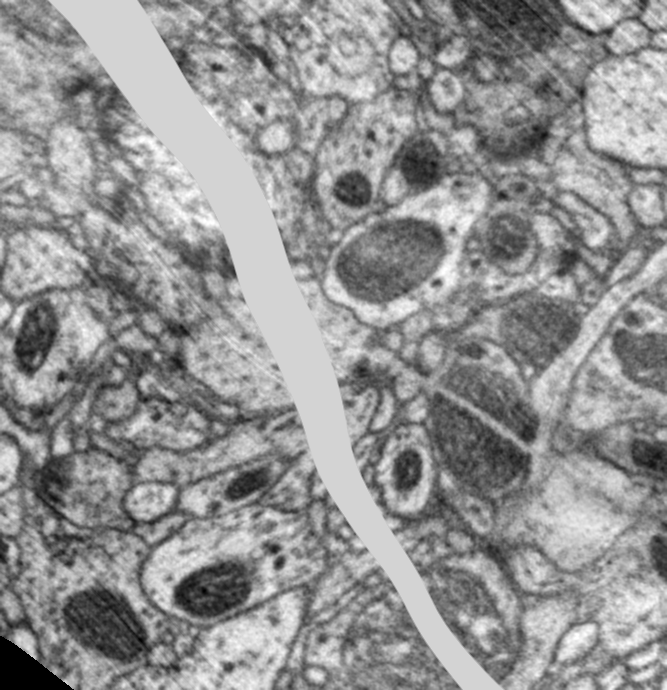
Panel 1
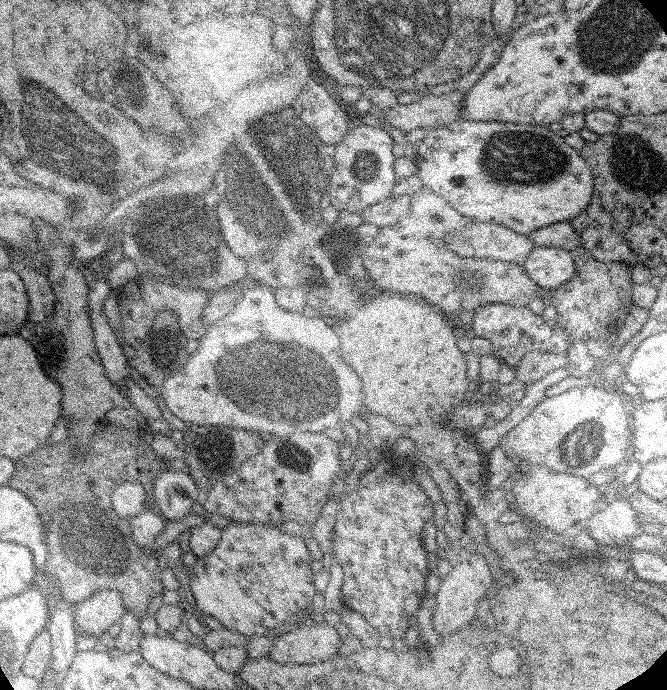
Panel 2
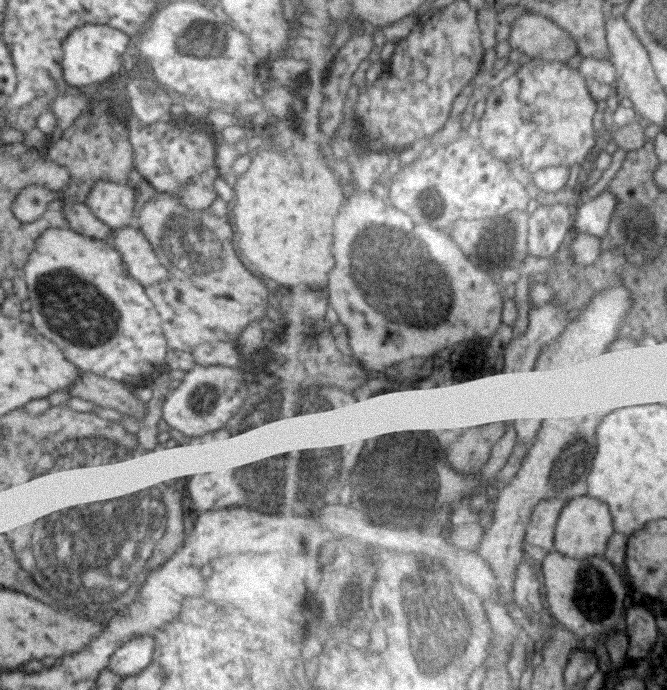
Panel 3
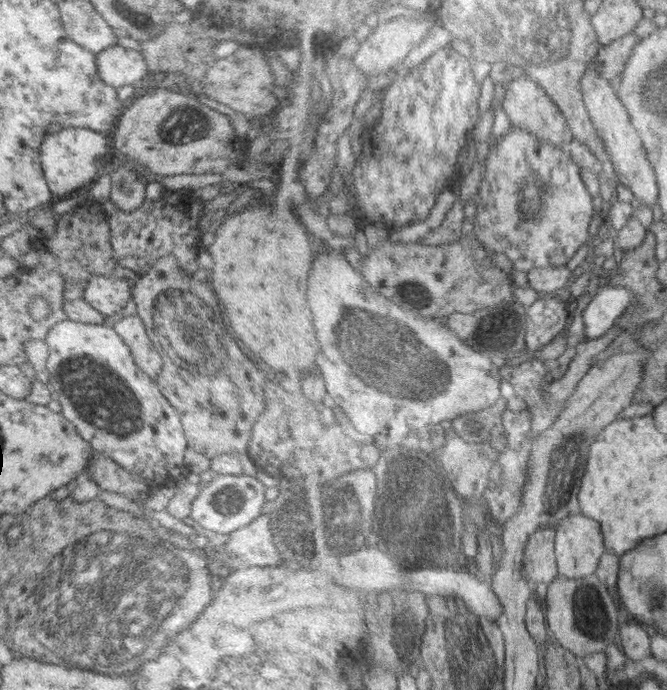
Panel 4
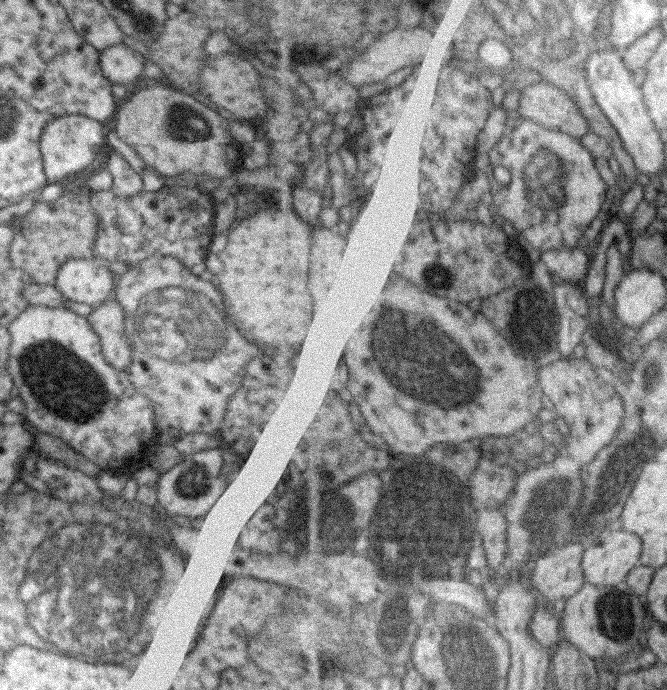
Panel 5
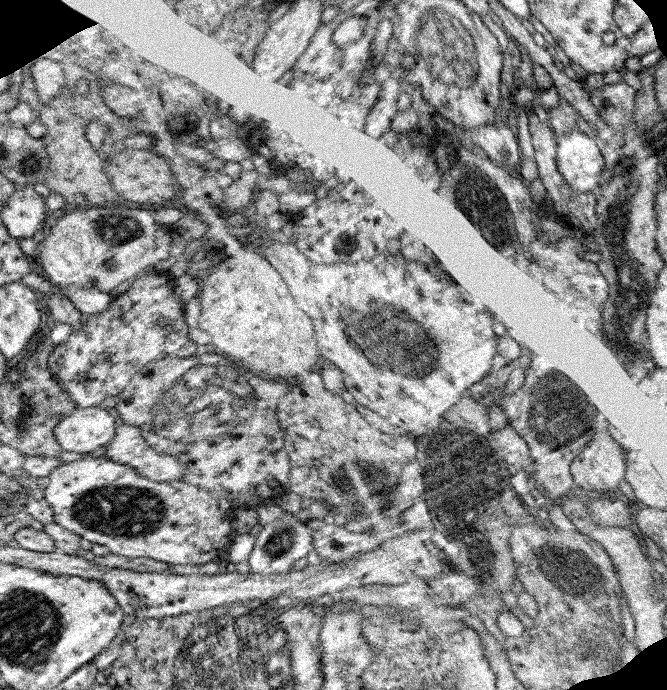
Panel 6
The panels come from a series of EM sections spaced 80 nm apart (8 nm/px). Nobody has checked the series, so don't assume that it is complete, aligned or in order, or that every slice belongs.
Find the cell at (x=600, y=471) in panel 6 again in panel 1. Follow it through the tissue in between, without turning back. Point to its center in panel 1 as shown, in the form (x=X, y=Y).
(x=646, y=201)

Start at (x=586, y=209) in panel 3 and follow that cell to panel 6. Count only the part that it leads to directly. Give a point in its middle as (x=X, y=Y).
(x=582, y=159)

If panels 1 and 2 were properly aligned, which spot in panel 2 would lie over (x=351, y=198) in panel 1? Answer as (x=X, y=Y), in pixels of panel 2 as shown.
(x=295, y=451)

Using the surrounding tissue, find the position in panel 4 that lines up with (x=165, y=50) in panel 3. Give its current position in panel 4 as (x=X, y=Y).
(x=138, y=143)

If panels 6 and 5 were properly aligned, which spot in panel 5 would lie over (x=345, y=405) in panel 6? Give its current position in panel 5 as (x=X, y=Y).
(x=338, y=399)

